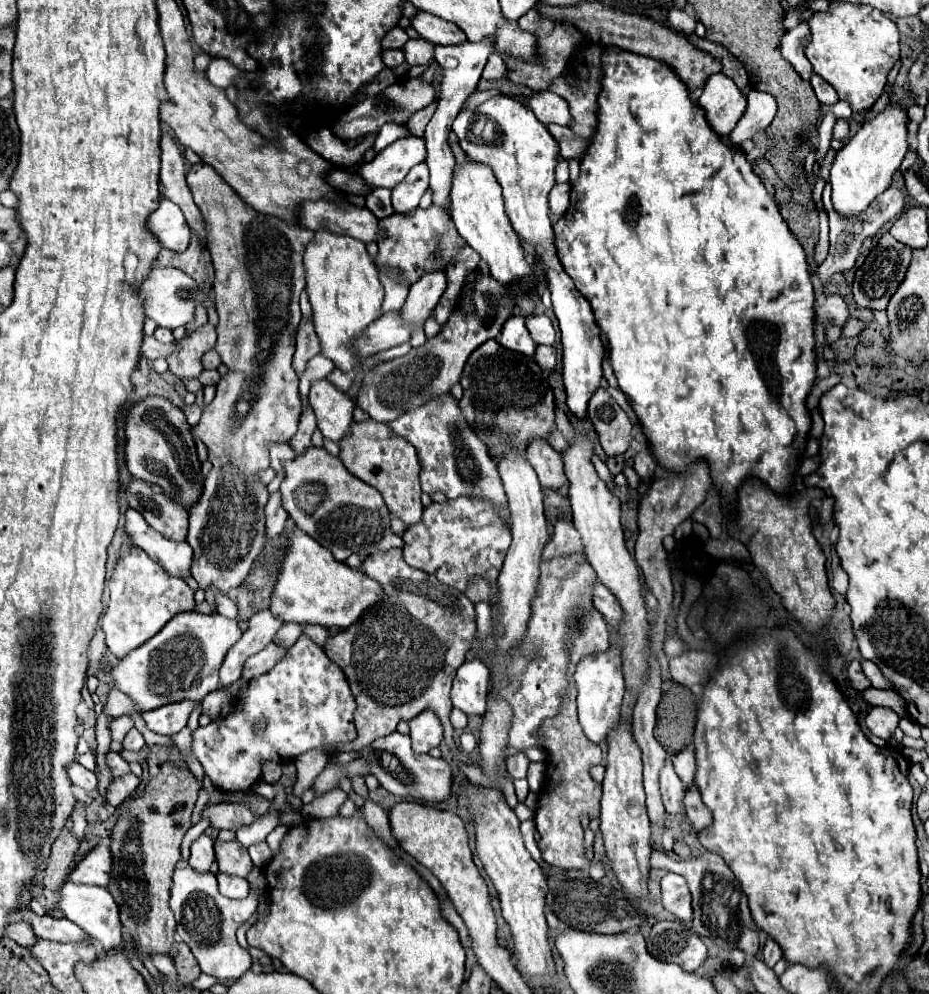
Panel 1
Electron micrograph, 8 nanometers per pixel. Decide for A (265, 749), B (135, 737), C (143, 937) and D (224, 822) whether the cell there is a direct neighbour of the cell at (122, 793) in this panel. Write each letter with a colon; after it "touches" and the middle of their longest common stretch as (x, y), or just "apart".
A: apart
B: apart
C: touches (126, 799)
D: apart

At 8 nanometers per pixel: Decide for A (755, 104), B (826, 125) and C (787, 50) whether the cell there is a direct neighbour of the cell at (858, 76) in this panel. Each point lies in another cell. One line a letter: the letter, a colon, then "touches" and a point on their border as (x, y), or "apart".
A: apart
B: apart
C: touches (806, 45)

